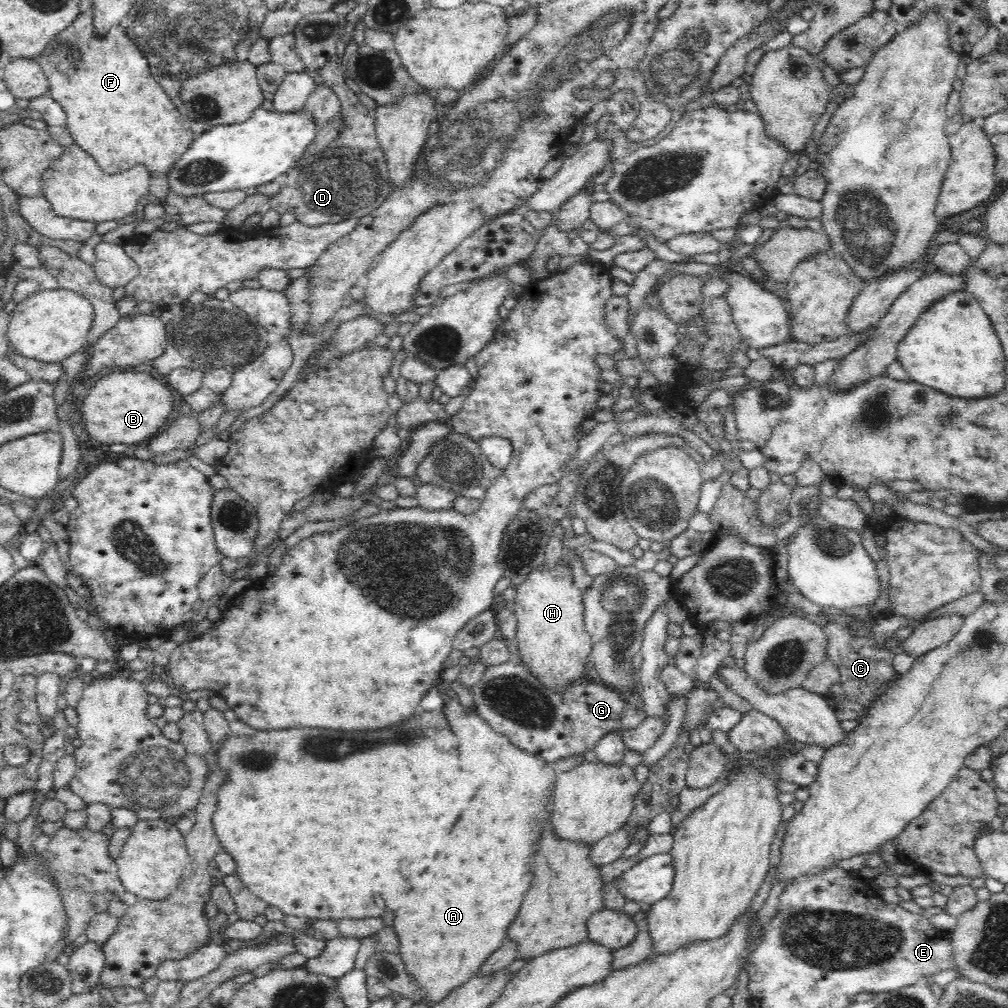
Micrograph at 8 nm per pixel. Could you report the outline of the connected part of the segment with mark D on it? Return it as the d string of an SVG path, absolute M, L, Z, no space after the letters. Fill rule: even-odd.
M333 59L324 68L317 70L323 78L325 86L332 89L341 104L339 112L341 127L337 137L320 152L308 154L304 160L298 162L297 166L290 168L281 180L280 192L270 195L270 200L268 200L268 205L272 211L279 215L292 213L296 217L296 221L302 225L321 226L322 224L342 222L354 218L362 219L372 210L379 208L392 192L392 188L388 184L387 162L383 150L380 148L380 143L375 137L375 111L368 111L358 101L355 92L348 88L342 77L342 69L339 64Z

